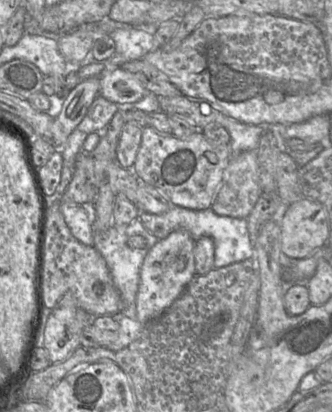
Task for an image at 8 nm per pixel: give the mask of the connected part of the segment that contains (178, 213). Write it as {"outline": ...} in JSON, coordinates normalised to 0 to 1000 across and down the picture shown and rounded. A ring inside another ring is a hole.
{"outline":[[[524,498],[491,519],[425,515],[416,532],[479,583],[494,580],[527,558],[563,561],[587,585],[614,573],[639,578],[648,597],[645,650],[666,650],[768,624],[765,597],[753,583],[747,541],[738,529],[666,524],[651,519],[636,502],[614,510],[578,510]]]}

